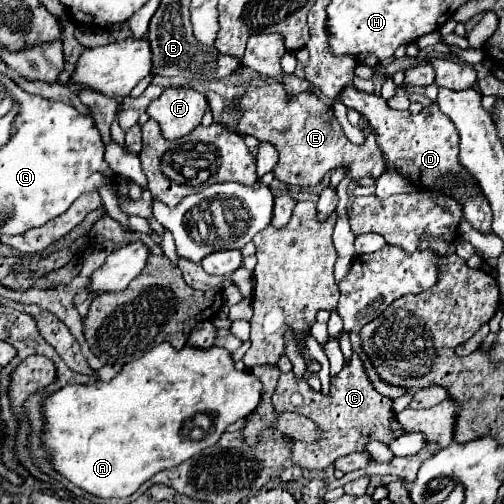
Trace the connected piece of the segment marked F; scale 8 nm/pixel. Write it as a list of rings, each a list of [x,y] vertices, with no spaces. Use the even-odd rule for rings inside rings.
[[[165,87],[147,109],[149,117],[159,121],[161,133],[167,139],[191,133],[201,123],[205,111],[207,99],[191,87]]]

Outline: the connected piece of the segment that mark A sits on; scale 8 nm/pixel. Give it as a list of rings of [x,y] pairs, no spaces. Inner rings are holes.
[[[161,343],[161,345],[155,345],[151,351],[147,351],[143,357],[123,365],[123,369],[117,373],[117,377],[113,377],[111,381],[93,381],[93,383],[87,383],[87,385],[67,385],[63,389],[59,389],[53,397],[47,399],[45,403],[45,445],[47,449],[53,453],[53,465],[59,473],[63,473],[71,483],[75,483],[77,487],[93,493],[93,495],[99,495],[99,497],[129,497],[131,493],[135,493],[139,489],[139,485],[143,485],[147,479],[151,479],[155,473],[163,471],[163,469],[169,469],[169,467],[177,467],[179,463],[191,459],[193,455],[201,453],[203,449],[215,445],[215,441],[225,433],[225,429],[235,423],[237,419],[241,417],[247,417],[251,413],[251,409],[255,409],[261,401],[261,387],[263,383],[251,373],[251,371],[239,371],[235,365],[233,365],[233,359],[231,359],[231,353],[227,349],[221,349],[221,347],[209,347],[209,349],[195,349],[191,345],[185,345],[183,349],[175,349],[173,345],[167,345],[167,343]],[[199,427],[201,431],[201,439],[195,441],[195,439],[189,439],[183,429],[195,429]]]

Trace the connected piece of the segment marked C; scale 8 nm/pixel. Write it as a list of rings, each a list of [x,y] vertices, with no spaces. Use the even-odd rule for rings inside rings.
[[[355,351],[351,359],[343,365],[343,369],[331,377],[329,393],[315,391],[303,377],[297,377],[293,371],[281,375],[273,393],[273,407],[277,413],[301,413],[309,419],[315,419],[323,427],[323,439],[311,445],[301,441],[289,441],[289,437],[283,437],[289,443],[291,461],[301,469],[323,471],[339,457],[345,457],[355,451],[365,451],[369,441],[391,443],[395,441],[395,437],[407,433],[397,421],[397,415],[393,411],[393,399],[383,397],[379,391],[375,391],[373,383],[367,377],[363,361]]]

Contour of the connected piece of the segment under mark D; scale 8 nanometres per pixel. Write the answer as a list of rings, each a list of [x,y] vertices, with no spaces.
[[[353,85],[341,93],[339,101],[349,109],[359,111],[369,121],[375,131],[377,145],[383,151],[385,169],[407,179],[417,191],[431,191],[431,185],[443,185],[443,177],[447,177],[447,173],[451,173],[451,177],[459,177],[459,181],[467,181],[467,185],[477,185],[475,177],[459,165],[459,133],[453,121],[443,115],[435,103],[423,107],[419,115],[411,115],[409,111],[393,111],[383,97],[357,91]]]

